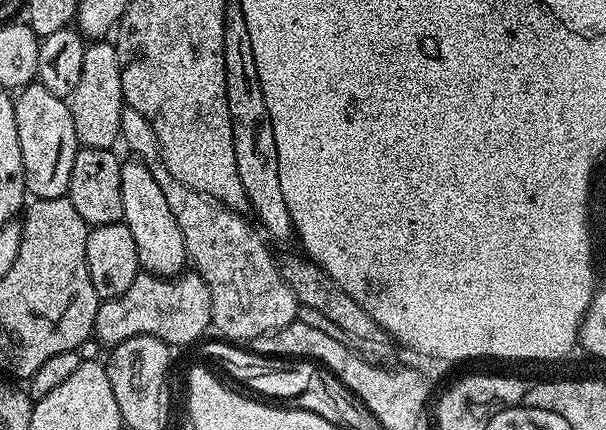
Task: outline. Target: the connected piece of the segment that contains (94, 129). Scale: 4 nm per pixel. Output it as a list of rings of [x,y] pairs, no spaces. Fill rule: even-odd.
[[[99,38],[86,45],[85,62],[81,62],[81,78],[77,82],[77,90],[73,90],[73,94],[69,97],[69,103],[73,114],[73,126],[77,130],[77,138],[82,147],[109,149],[116,147],[115,140],[117,144],[117,141],[120,139],[121,114],[125,105],[123,102],[123,91],[121,90],[119,55],[115,53],[114,43]]]

